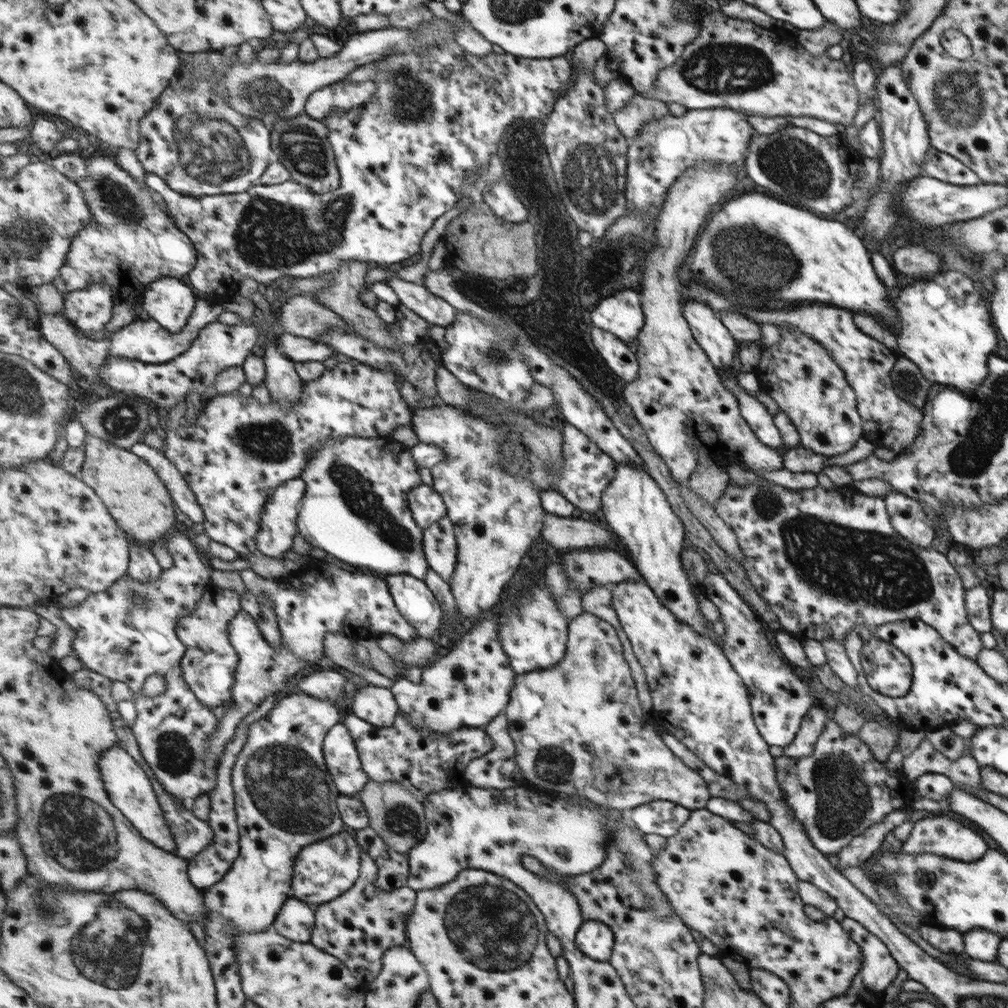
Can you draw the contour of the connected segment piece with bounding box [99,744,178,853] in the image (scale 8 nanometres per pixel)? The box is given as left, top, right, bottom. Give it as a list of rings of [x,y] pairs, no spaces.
[[[119,744],[106,750],[99,762],[102,768],[102,778],[108,788],[108,793],[117,808],[140,830],[140,833],[159,848],[173,853],[177,848],[171,827],[167,824],[164,810],[161,808],[153,783],[141,765],[127,750]]]

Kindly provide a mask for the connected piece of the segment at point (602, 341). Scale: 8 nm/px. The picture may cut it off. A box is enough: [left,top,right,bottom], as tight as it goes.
[590,328,639,383]

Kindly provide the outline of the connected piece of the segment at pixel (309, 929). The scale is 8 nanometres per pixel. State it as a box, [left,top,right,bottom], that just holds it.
[272,896,316,943]

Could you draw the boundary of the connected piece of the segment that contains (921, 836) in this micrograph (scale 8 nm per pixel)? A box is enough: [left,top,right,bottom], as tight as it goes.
[901,813,988,861]

